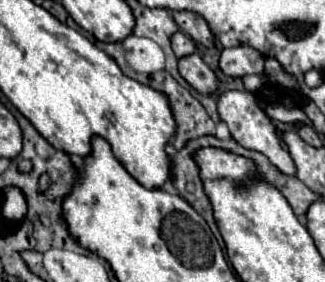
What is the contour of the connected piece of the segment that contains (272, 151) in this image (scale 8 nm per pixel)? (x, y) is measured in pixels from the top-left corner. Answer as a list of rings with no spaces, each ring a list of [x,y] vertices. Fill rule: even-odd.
[[[224,90],[224,92],[220,92],[220,96],[218,96],[218,114],[228,124],[230,134],[238,144],[242,144],[244,148],[258,150],[258,152],[266,154],[268,160],[280,172],[284,172],[288,176],[296,176],[296,168],[294,168],[294,162],[292,162],[290,154],[286,152],[284,144],[280,142],[278,134],[276,134],[276,128],[272,126],[266,112],[256,104],[256,98],[254,98],[252,92],[240,92],[240,90]]]

